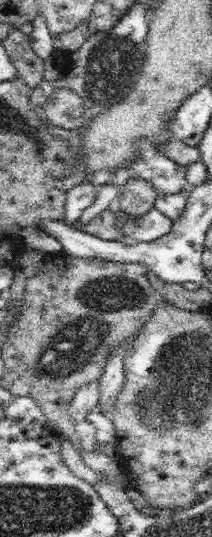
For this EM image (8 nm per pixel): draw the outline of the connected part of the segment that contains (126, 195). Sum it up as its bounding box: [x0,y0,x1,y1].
[120,176,158,217]

